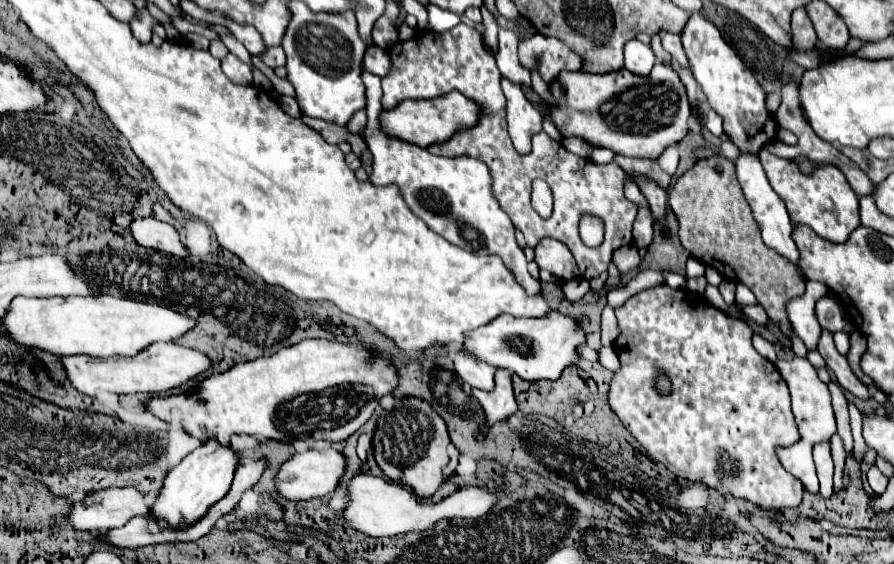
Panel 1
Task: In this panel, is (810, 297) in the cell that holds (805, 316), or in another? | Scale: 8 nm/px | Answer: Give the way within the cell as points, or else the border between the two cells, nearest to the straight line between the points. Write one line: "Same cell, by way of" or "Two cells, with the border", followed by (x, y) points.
Same cell, by way of (806, 307)

